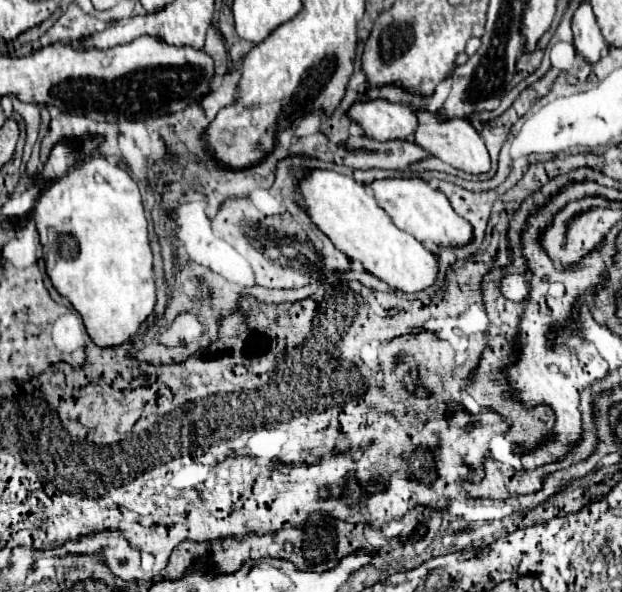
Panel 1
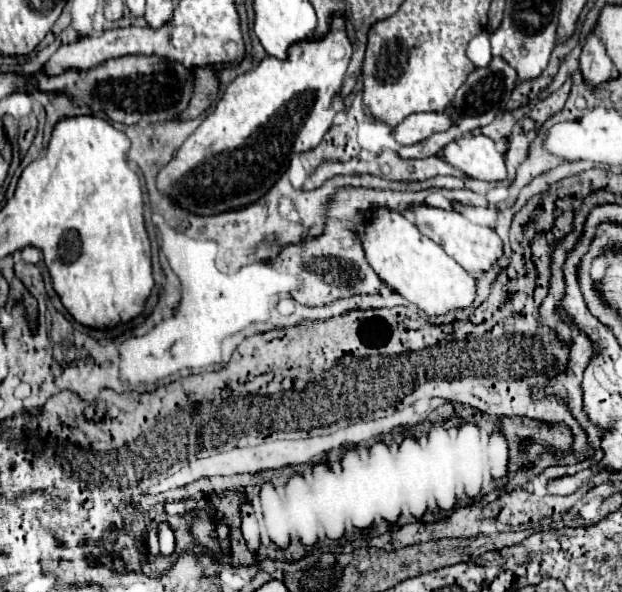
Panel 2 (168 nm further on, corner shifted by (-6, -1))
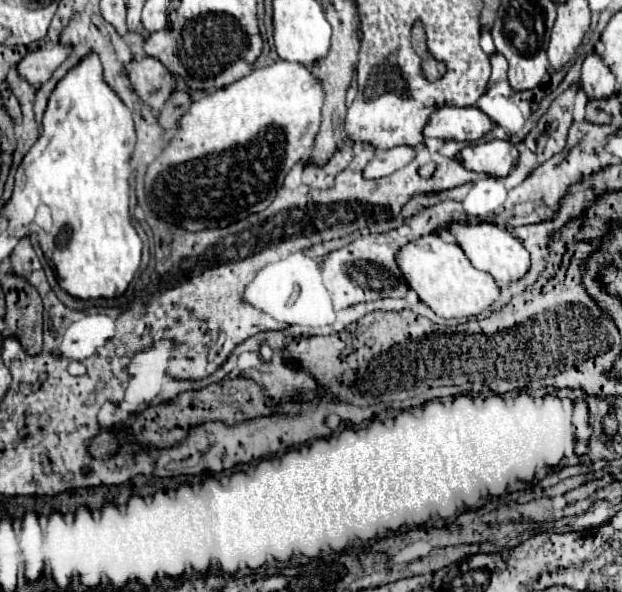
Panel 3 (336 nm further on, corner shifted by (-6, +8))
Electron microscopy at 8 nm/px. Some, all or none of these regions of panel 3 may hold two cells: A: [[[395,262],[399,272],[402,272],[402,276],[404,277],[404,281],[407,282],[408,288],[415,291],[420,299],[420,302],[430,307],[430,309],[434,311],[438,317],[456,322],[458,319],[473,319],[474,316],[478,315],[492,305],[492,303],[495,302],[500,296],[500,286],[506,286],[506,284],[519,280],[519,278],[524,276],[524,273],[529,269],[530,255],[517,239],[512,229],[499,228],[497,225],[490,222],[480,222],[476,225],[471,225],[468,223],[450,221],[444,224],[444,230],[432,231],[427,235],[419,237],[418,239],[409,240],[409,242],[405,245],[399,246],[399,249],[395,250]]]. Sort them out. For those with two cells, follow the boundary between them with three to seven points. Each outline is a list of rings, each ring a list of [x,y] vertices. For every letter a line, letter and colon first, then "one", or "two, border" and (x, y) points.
A: two, border (444, 229), (464, 256), (476, 268), (485, 270), (499, 286)

